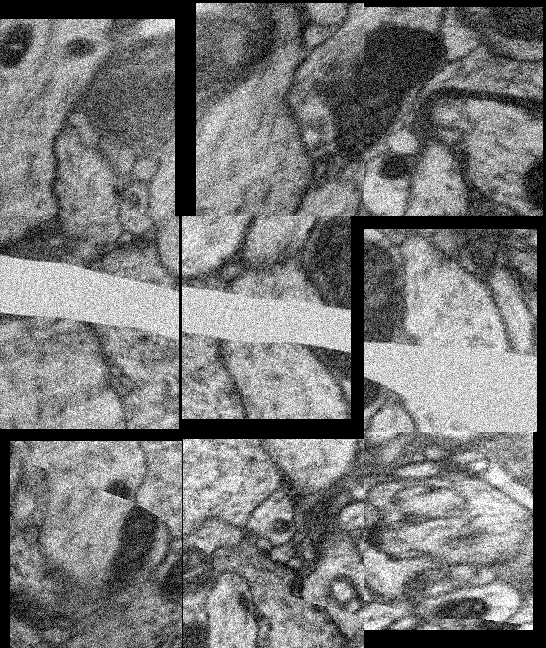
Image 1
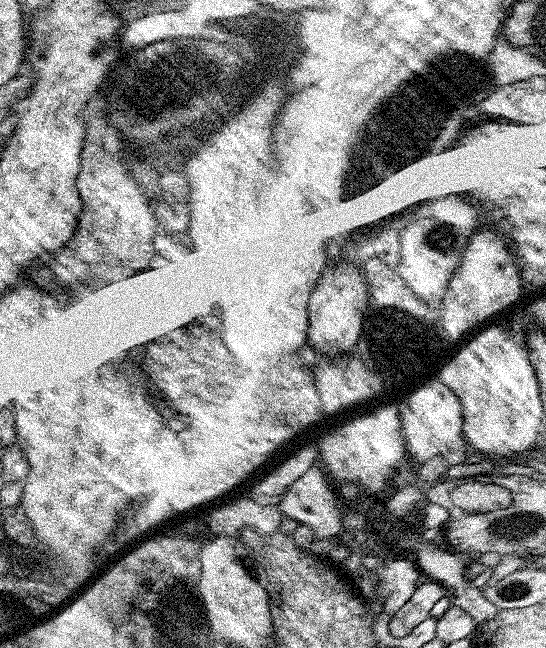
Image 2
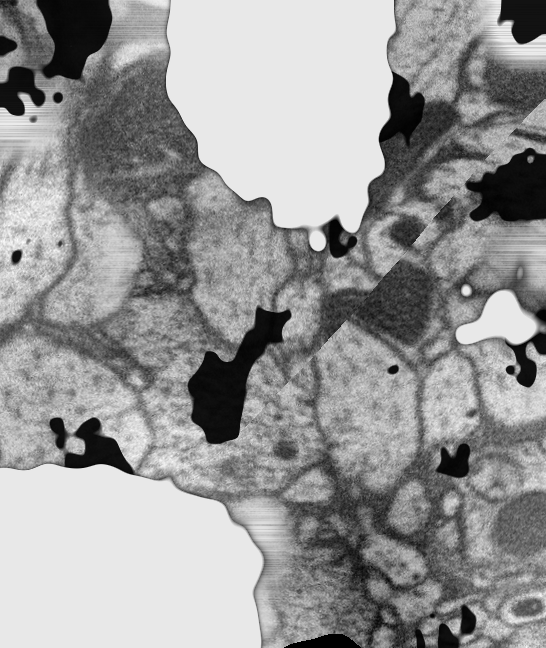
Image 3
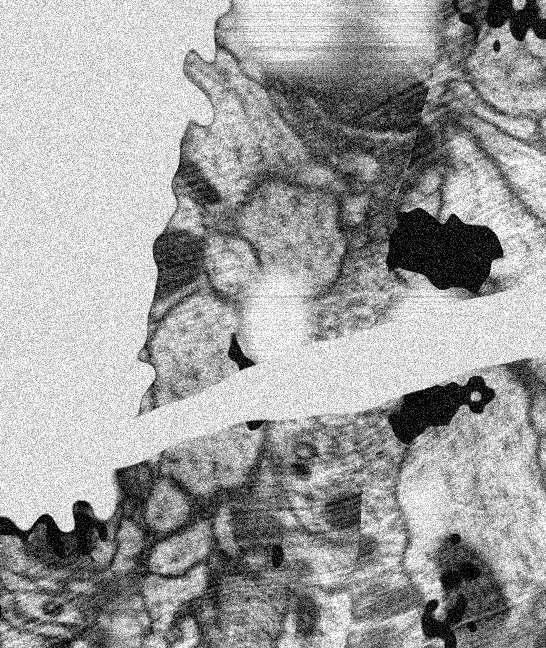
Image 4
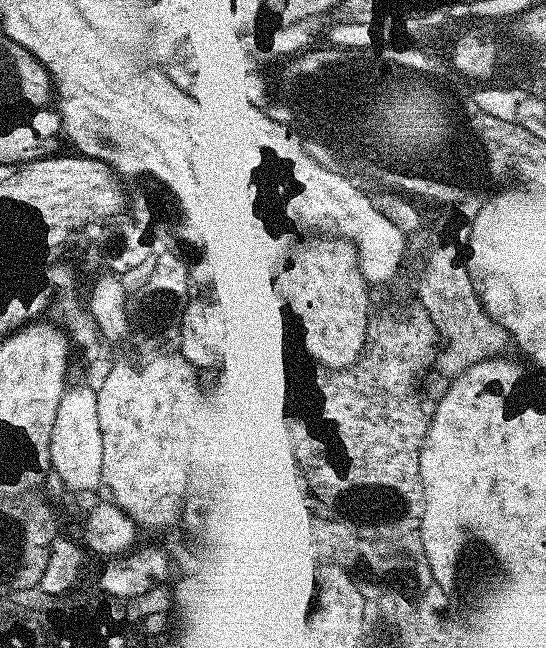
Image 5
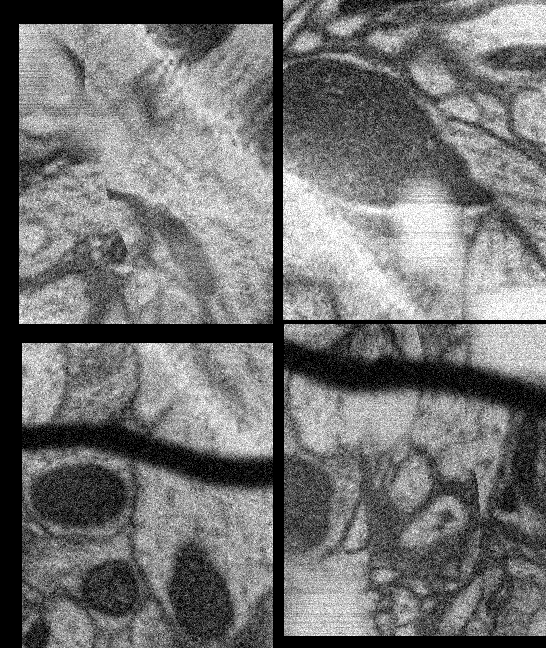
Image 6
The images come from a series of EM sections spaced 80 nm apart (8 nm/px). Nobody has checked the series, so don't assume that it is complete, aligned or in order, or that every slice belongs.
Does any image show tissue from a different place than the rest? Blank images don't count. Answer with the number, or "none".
none

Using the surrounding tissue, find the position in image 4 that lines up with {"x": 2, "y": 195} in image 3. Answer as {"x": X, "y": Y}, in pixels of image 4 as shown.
{"x": 502, "y": 168}

